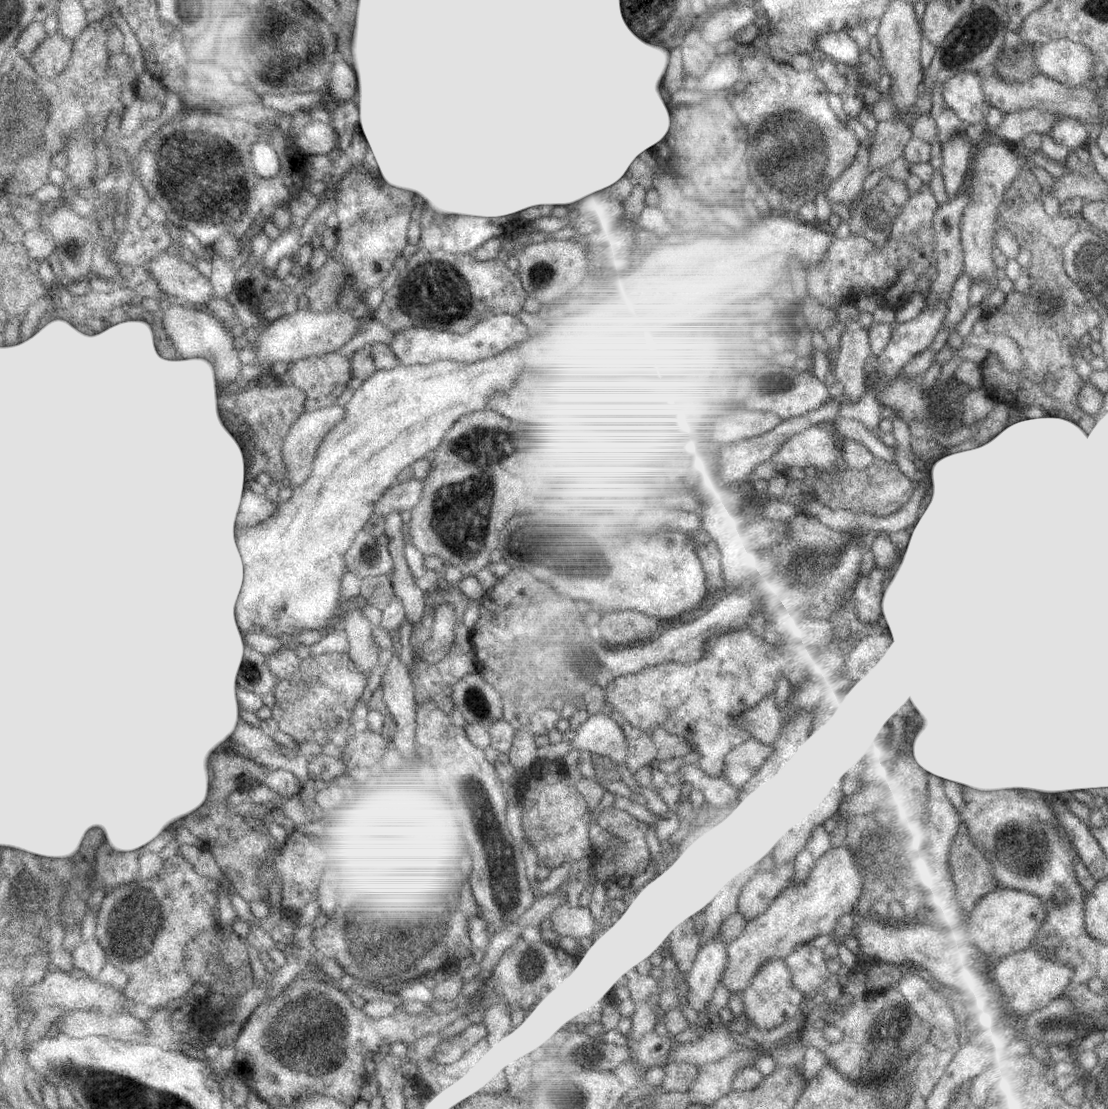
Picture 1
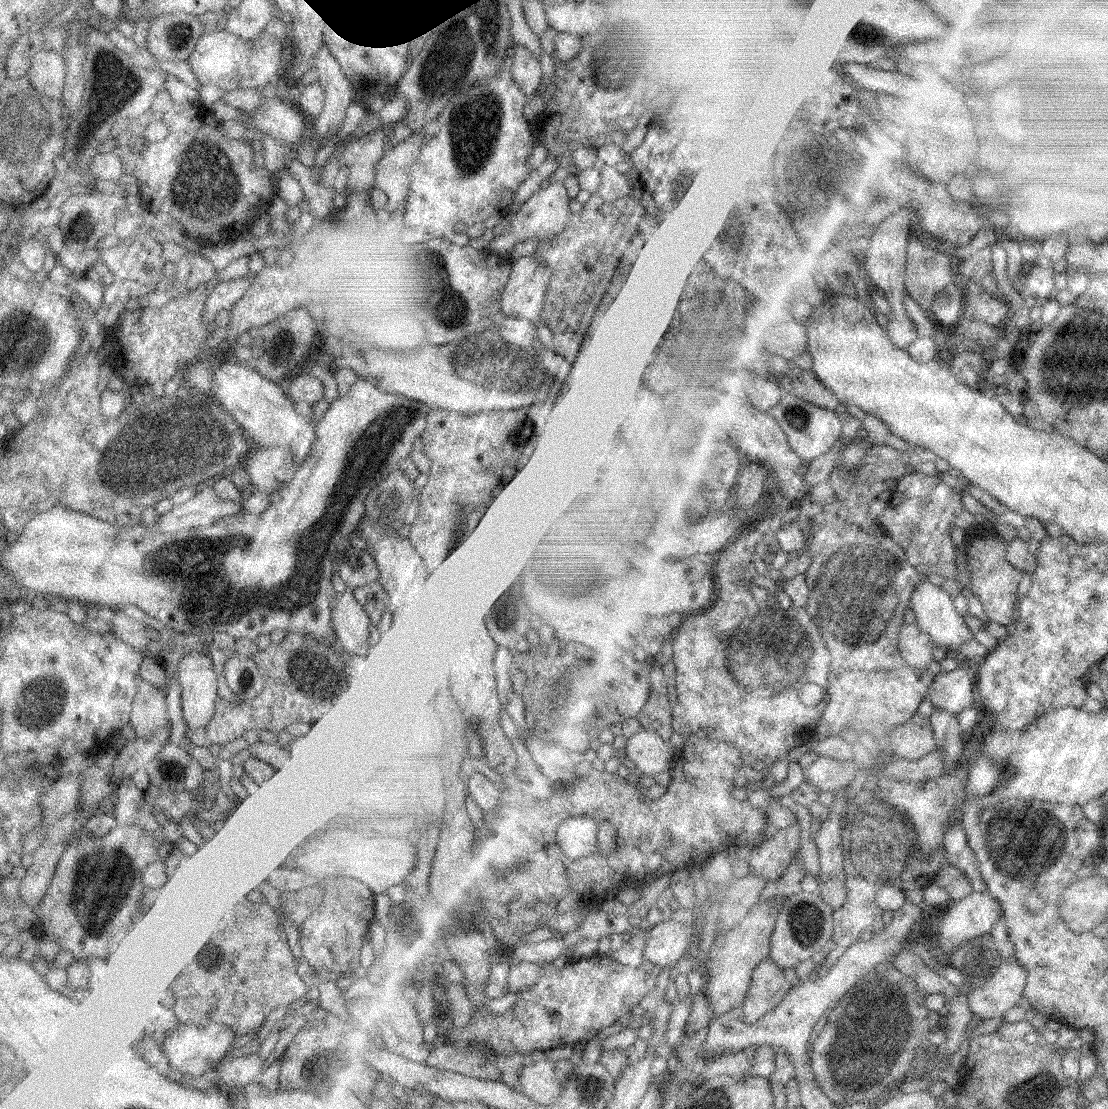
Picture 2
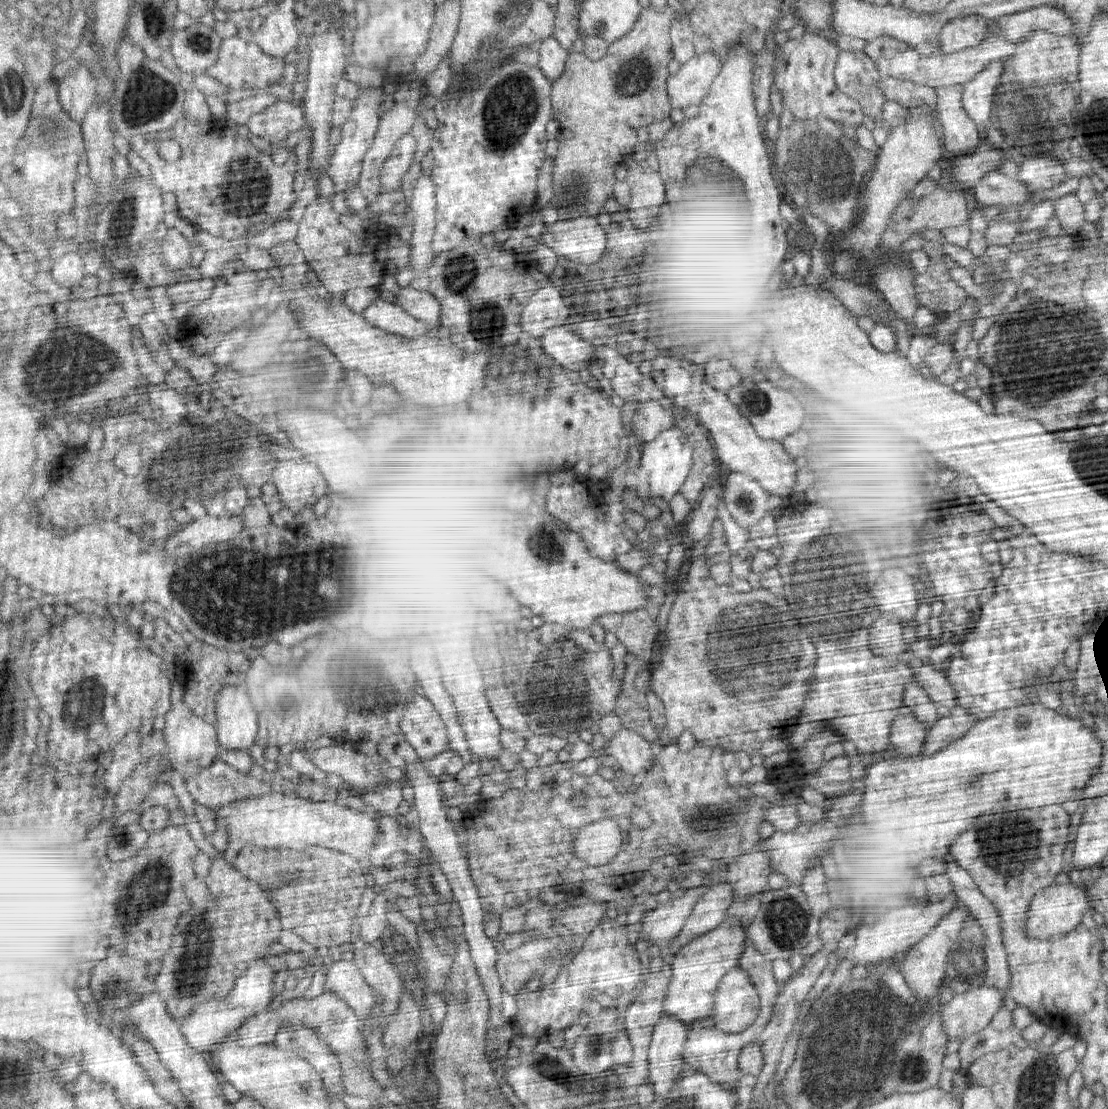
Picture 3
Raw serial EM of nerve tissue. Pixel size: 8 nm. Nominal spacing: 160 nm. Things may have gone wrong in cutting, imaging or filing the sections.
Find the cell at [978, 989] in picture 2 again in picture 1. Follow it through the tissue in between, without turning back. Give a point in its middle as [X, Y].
[1031, 979]

